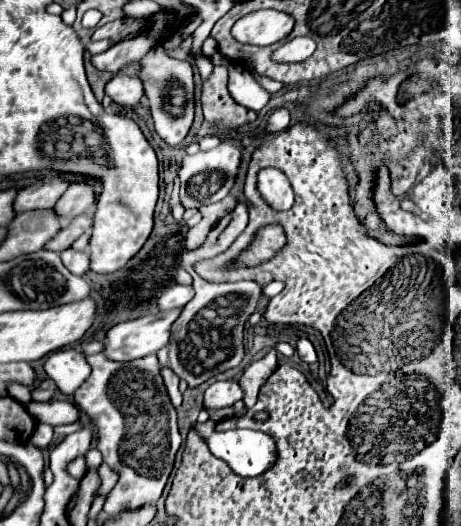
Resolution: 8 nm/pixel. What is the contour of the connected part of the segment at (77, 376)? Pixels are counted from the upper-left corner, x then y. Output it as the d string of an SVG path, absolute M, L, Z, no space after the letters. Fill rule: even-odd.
M70 347L50 353L44 363L44 371L52 377L62 395L74 395L74 391L88 379L90 365L78 347Z

